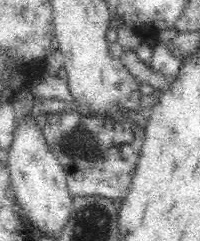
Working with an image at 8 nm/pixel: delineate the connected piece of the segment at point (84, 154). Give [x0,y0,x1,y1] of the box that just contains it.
[42,110,144,200]

